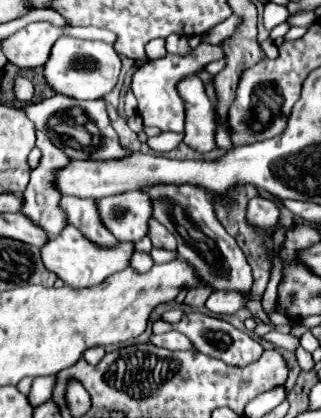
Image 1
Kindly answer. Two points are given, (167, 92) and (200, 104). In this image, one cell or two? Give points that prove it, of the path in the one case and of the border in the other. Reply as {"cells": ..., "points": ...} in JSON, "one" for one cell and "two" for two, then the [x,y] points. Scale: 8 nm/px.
{"cells":"two","points":[[185,132],[185,103],[184,100],[180,97],[178,83],[180,81],[183,81],[186,77],[196,76]]}

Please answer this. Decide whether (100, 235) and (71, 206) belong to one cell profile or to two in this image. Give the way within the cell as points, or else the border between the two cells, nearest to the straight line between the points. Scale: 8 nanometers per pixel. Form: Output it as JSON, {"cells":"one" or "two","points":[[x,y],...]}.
{"cells":"one","points":[[97,237],[85,206]]}

